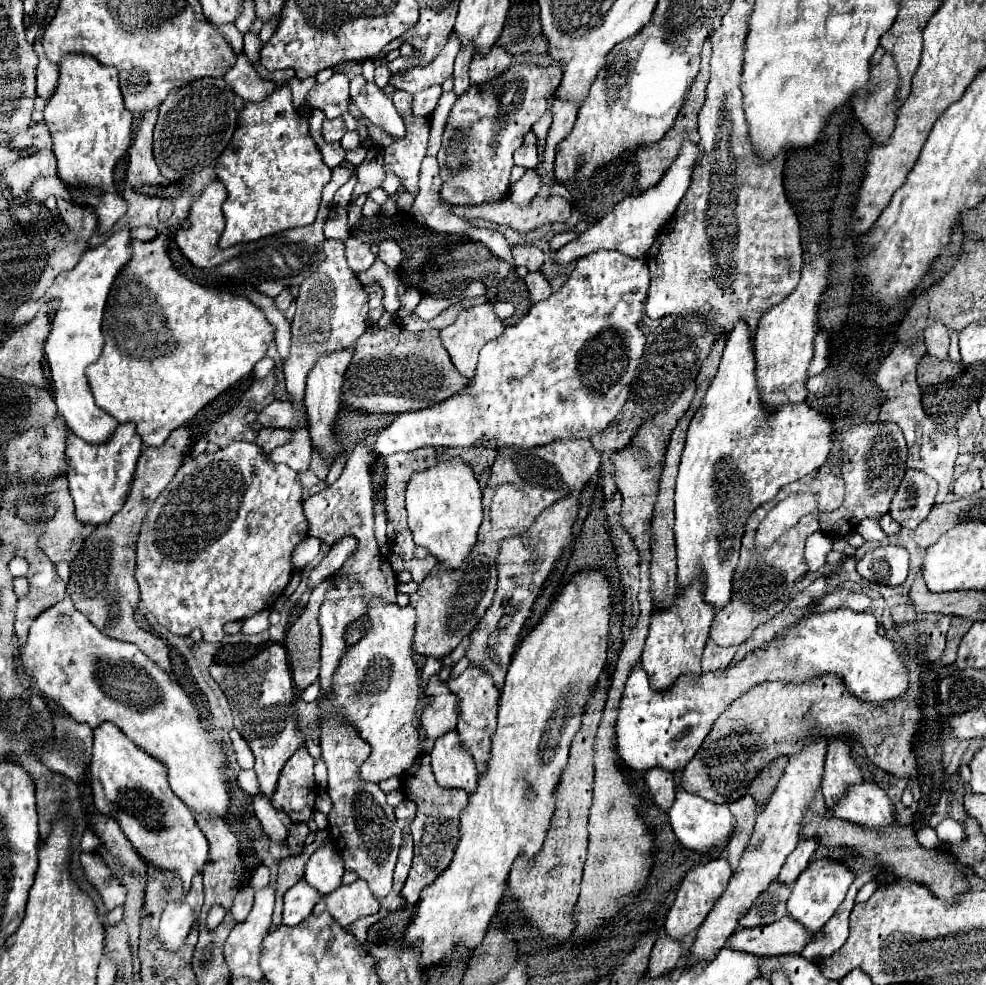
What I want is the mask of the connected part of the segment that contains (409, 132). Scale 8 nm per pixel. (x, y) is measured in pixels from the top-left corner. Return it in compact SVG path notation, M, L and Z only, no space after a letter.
M396 91L392 101L406 125L406 135L384 149L384 169L388 173L396 173L404 189L416 195L420 165L426 157L430 121L428 117L412 115L412 95Z

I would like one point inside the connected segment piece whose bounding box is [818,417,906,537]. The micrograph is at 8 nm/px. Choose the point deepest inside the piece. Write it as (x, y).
(873, 454)

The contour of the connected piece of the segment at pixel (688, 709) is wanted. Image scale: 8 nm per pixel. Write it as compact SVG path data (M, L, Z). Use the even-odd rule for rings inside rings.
M850 609L812 613L786 629L776 641L744 657L738 665L700 677L684 675L668 691L650 689L648 675L638 663L628 675L618 707L616 751L626 767L636 773L646 773L654 767L666 771L684 769L718 715L752 685L778 679L802 683L824 673L838 673L850 693L864 701L896 699L908 691L904 657L894 647L894 641L878 635L878 621L872 613L854 613Z

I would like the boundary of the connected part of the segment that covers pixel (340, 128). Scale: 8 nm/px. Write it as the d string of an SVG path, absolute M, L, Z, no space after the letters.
M338 117L338 123L324 123L322 135L326 137L326 141L340 141L344 133L346 133L346 127L340 117Z

